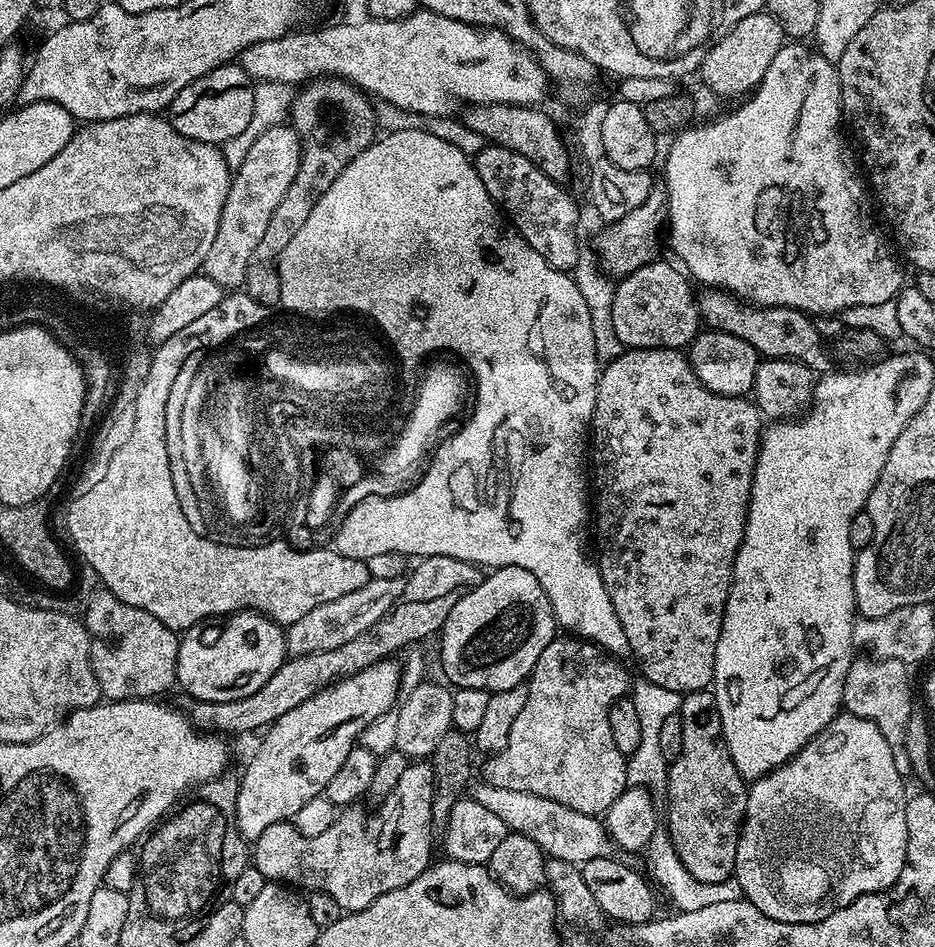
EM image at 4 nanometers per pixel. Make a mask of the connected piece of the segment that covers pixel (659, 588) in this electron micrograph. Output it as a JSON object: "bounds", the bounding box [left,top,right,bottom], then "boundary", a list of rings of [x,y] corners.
{"bounds":[590,348,762,694],"boundary":[[[629,348],[615,360],[607,365],[608,368],[599,373],[596,381],[596,401],[594,402],[594,414],[590,425],[590,444],[592,440],[592,460],[596,463],[596,480],[594,476],[594,536],[600,539],[600,556],[598,555],[598,563],[600,573],[602,574],[602,582],[606,586],[606,594],[610,594],[610,602],[614,602],[614,614],[618,614],[618,622],[622,622],[622,630],[626,630],[626,642],[628,643],[628,652],[630,656],[636,659],[636,664],[640,667],[640,676],[648,680],[654,686],[662,686],[666,690],[674,690],[681,694],[686,692],[702,692],[712,684],[712,675],[714,674],[714,658],[716,657],[716,647],[718,646],[718,638],[722,630],[722,622],[724,621],[724,611],[726,610],[726,602],[730,594],[730,586],[732,585],[732,571],[734,570],[734,562],[736,561],[736,551],[740,549],[740,543],[744,537],[746,530],[746,518],[748,517],[748,503],[750,502],[750,490],[752,489],[752,479],[754,478],[754,466],[756,459],[760,453],[760,436],[758,428],[752,425],[752,420],[761,419],[762,413],[751,399],[743,396],[719,396],[710,390],[706,390],[706,386],[702,386],[702,382],[698,382],[698,378],[693,374],[692,368],[688,365],[688,357],[683,351],[675,348]]]}

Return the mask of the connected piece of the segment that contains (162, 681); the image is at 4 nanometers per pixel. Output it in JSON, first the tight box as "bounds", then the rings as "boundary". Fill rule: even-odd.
{"bounds":[82,590,181,701],"boundary":[[[99,590],[88,600],[88,609],[82,615],[82,623],[89,636],[92,637],[92,669],[96,680],[100,683],[100,694],[105,701],[113,700],[146,700],[163,697],[163,692],[171,684],[177,683],[176,667],[178,666],[178,650],[181,637],[173,629],[166,627],[154,614],[146,614],[146,610],[138,610],[138,606],[130,606],[122,602],[107,590]]]}

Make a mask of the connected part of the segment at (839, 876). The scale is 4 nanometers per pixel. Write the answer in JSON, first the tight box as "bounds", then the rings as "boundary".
{"bounds":[735,714,908,924],"boundary":[[[841,714],[835,716],[809,744],[804,747],[797,756],[787,760],[782,766],[778,766],[773,772],[759,776],[751,781],[748,790],[748,801],[742,827],[740,829],[740,841],[738,842],[738,854],[736,855],[735,883],[740,883],[743,899],[749,900],[762,914],[774,918],[778,922],[787,924],[817,924],[820,920],[830,918],[838,910],[850,906],[860,896],[874,894],[875,892],[887,892],[892,887],[904,869],[904,859],[908,853],[908,827],[906,826],[906,806],[908,796],[904,792],[905,777],[898,770],[894,762],[890,742],[882,738],[882,730],[874,726],[872,720]]]}

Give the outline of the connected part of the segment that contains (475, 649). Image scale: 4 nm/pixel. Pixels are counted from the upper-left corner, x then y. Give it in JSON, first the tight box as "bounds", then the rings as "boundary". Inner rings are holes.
{"bounds":[438,566,557,694],"boundary":[[[518,566],[495,569],[456,603],[438,633],[443,679],[456,688],[486,690],[490,694],[510,690],[531,677],[538,658],[542,658],[542,650],[546,650],[557,636],[556,615],[552,613],[550,598],[546,598],[546,590],[542,590],[538,578],[534,578],[530,570]]]}

